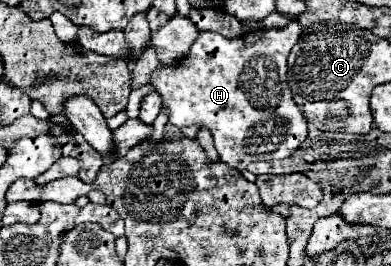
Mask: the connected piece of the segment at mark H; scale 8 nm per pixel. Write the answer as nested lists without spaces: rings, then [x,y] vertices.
[[[291,21],[285,29],[261,29],[245,33],[235,39],[227,39],[219,33],[201,33],[191,45],[191,53],[173,65],[159,65],[149,81],[163,97],[163,111],[169,115],[169,123],[177,127],[199,125],[207,127],[215,139],[219,159],[233,169],[243,171],[251,161],[275,161],[289,157],[307,139],[307,119],[299,105],[293,101],[293,93],[287,85],[287,55],[299,41],[301,25]]]

